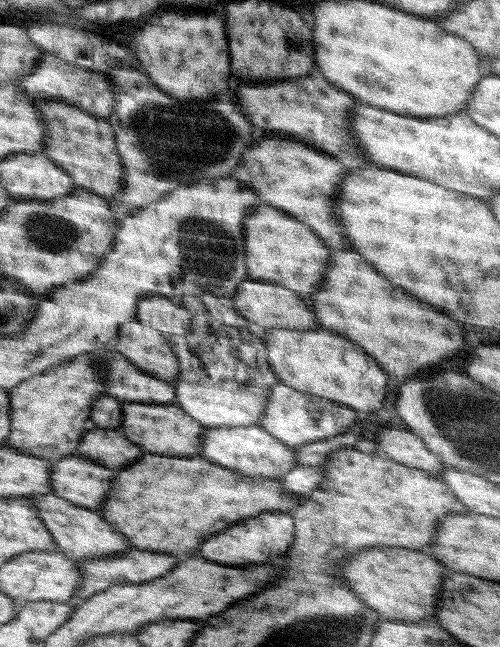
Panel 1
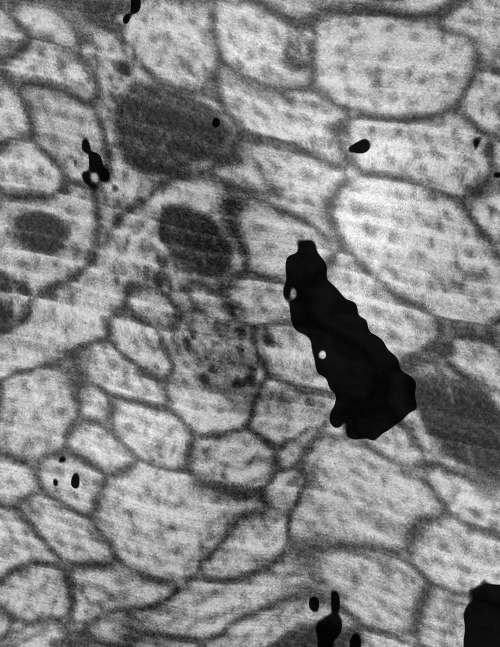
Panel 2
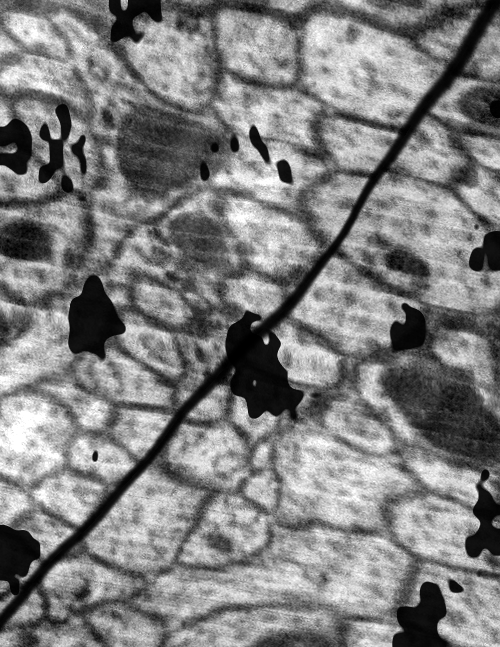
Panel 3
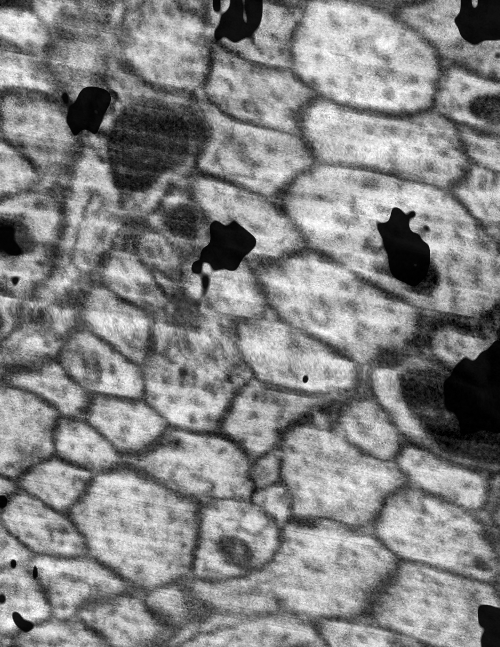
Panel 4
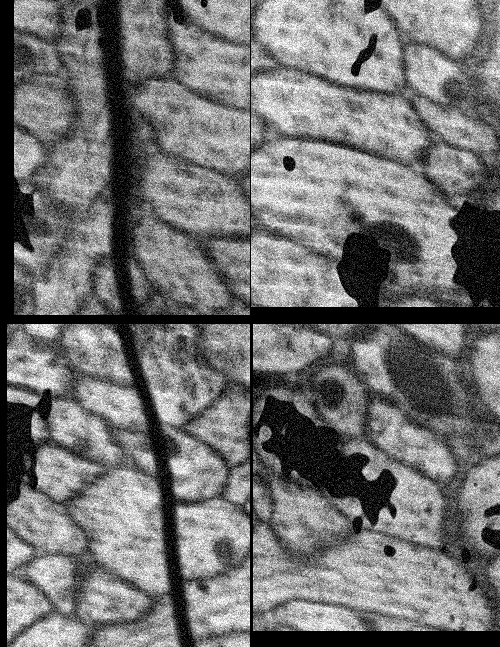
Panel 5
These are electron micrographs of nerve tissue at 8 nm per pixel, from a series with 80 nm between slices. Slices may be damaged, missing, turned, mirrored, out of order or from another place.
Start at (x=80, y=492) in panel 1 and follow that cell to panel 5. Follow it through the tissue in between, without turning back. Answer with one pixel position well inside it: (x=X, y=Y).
(x=55, y=471)

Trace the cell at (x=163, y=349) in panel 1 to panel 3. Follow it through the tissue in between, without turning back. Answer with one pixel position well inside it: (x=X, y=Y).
(x=156, y=345)

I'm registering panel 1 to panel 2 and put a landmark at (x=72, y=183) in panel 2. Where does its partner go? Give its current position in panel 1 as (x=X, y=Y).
(x=71, y=187)

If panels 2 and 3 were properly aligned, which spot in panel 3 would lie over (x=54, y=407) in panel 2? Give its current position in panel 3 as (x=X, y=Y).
(x=62, y=426)

